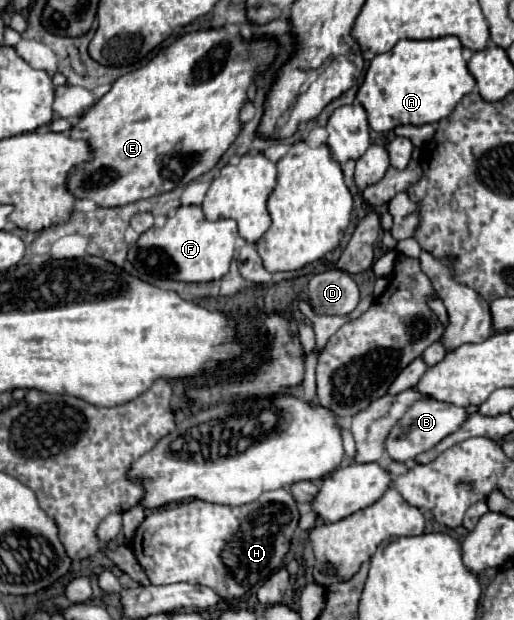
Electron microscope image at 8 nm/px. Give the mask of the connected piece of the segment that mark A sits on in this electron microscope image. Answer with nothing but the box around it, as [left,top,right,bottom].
[357,36,475,132]

